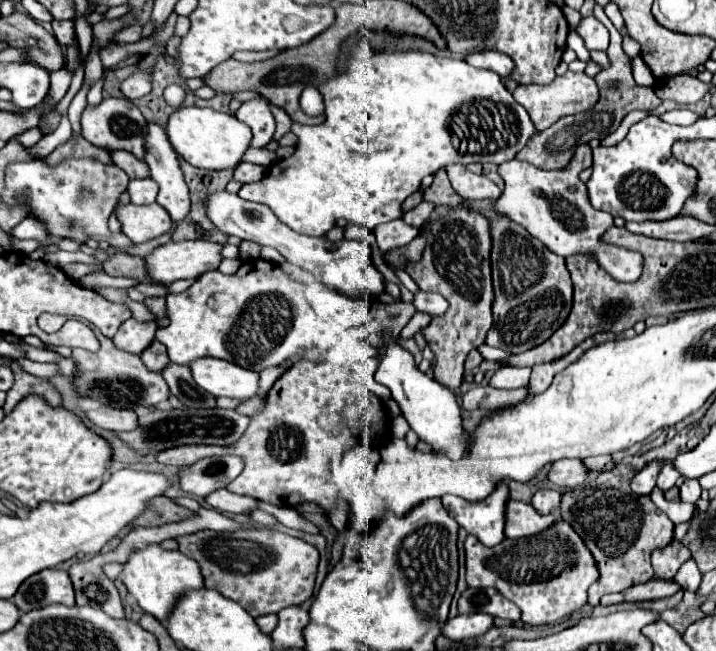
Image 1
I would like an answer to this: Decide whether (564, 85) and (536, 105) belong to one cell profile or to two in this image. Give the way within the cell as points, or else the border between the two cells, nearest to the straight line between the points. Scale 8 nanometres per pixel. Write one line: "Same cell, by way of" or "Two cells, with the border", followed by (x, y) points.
Same cell, by way of (537, 103)

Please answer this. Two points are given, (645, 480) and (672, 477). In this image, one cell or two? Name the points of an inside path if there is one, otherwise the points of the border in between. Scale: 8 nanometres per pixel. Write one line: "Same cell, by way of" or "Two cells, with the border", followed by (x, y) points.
Two cells, with the border (656, 487), (658, 475), (661, 471), (663, 461)

